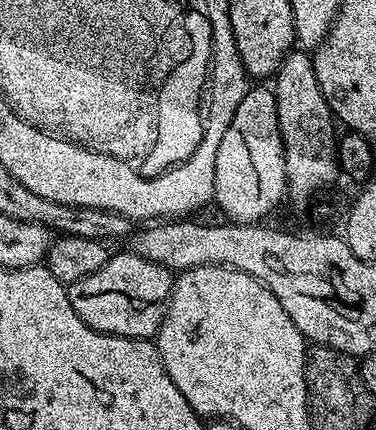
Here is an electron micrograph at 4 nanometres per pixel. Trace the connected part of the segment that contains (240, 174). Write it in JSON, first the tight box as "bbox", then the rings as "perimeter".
{"bbox":[214,85,288,223],"perimeter":[[[268,85],[249,86],[246,97],[238,104],[234,118],[222,136],[218,145],[218,158],[214,161],[214,193],[216,194],[215,206],[220,206],[220,211],[225,220],[234,223],[260,223],[280,202],[285,202],[288,189],[286,177],[286,161],[284,160],[284,146],[278,129],[278,105],[276,92]]]}

